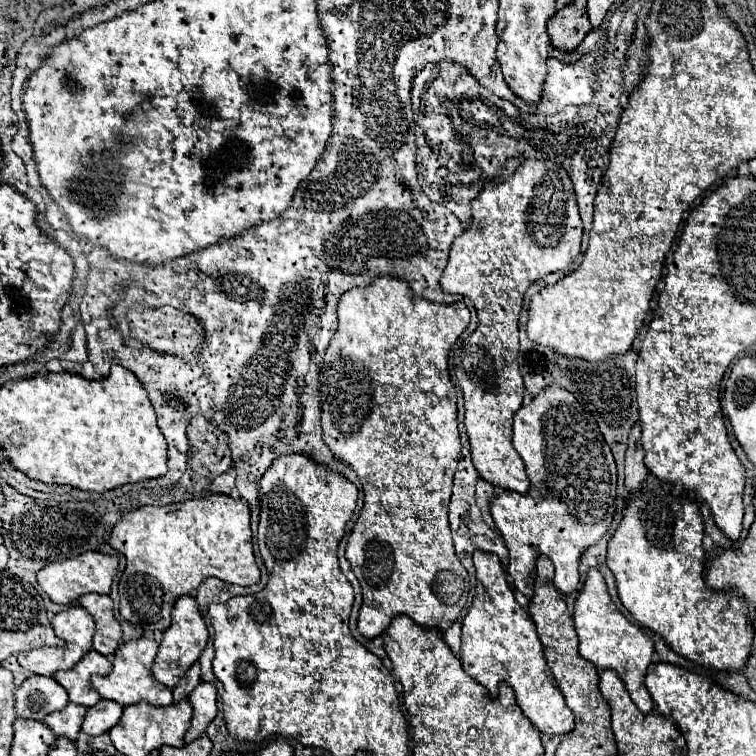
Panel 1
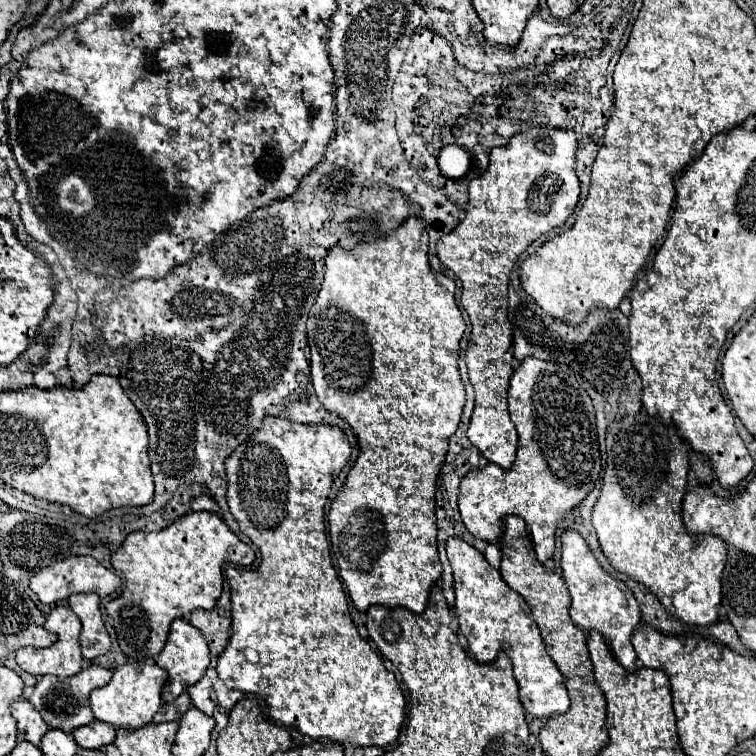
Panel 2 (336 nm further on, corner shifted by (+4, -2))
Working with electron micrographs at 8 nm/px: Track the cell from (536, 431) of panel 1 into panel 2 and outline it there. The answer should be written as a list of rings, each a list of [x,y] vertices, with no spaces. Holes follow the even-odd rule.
[[[524,358],[520,366],[512,372],[510,388],[508,388],[508,412],[518,430],[518,450],[514,464],[504,470],[498,464],[486,464],[484,468],[470,470],[460,482],[458,508],[462,522],[468,532],[486,542],[498,542],[500,538],[500,522],[504,516],[514,514],[526,520],[530,530],[536,558],[546,562],[554,552],[554,534],[558,522],[570,512],[582,498],[594,488],[594,482],[600,474],[600,450],[596,436],[596,418],[594,406],[586,390],[578,384],[578,380],[566,374],[558,364],[544,362],[538,358]]]

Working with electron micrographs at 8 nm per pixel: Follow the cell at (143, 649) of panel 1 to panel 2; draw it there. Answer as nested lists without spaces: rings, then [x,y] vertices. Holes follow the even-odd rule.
[[[146,662],[122,664],[114,670],[114,676],[106,686],[102,686],[90,694],[90,708],[96,716],[96,720],[112,724],[116,730],[118,728],[126,728],[126,730],[142,728],[144,724],[152,722],[152,716],[162,706],[160,692],[162,692],[166,678],[168,678],[168,674],[156,664],[152,664],[152,666]]]

